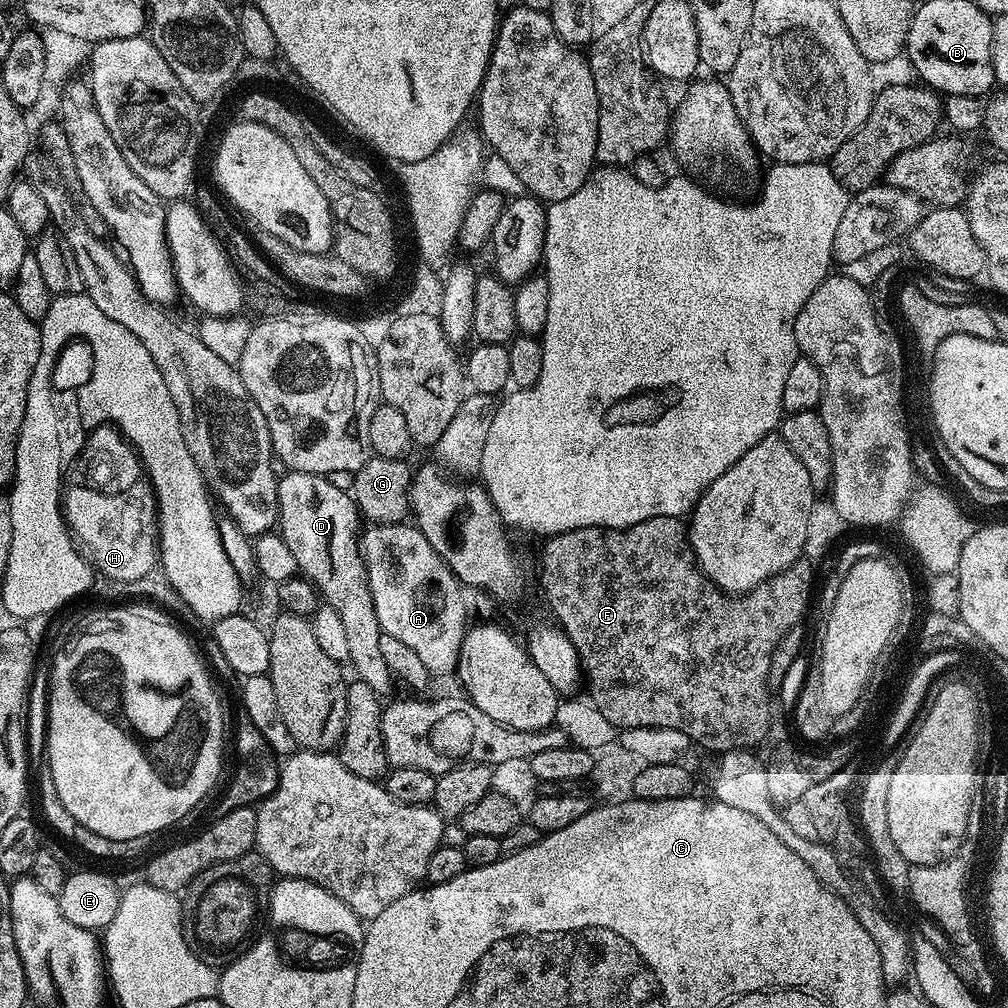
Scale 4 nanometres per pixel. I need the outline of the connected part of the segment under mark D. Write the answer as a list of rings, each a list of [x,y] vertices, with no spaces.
[[[285,471],[276,482],[276,514],[278,517],[278,531],[280,537],[290,546],[290,554],[294,554],[298,562],[300,572],[326,599],[327,607],[338,610],[342,618],[342,626],[345,627],[346,638],[349,644],[348,660],[352,664],[356,673],[355,677],[360,679],[379,696],[394,686],[389,667],[383,661],[380,638],[382,631],[375,616],[375,610],[371,601],[367,586],[367,572],[364,569],[363,558],[360,554],[360,542],[358,539],[358,529],[362,524],[362,517],[356,510],[356,503],[352,500],[347,491],[344,492],[327,476],[310,474],[309,472]]]

